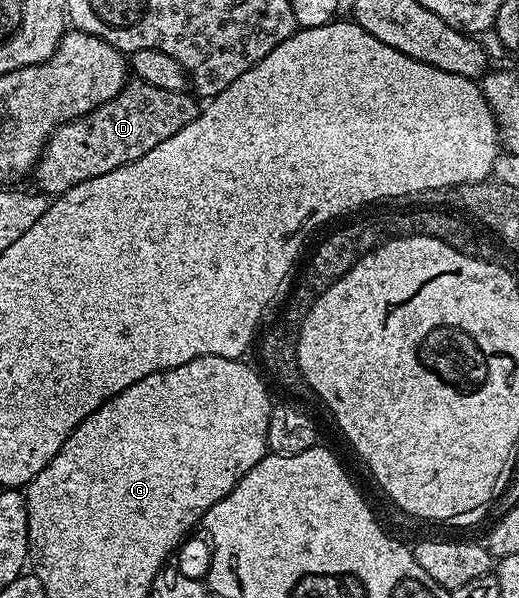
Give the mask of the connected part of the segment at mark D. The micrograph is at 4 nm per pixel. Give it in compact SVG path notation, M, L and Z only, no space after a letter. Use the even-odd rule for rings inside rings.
M141 82L127 83L116 98L96 106L80 118L61 124L42 149L42 156L32 169L32 177L47 197L61 196L73 184L144 158L152 146L164 142L164 138L172 138L176 130L188 126L188 122L198 117L199 111L199 101L189 91L156 90L156 86Z

